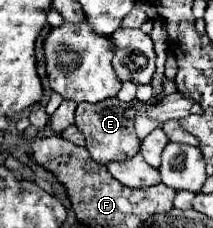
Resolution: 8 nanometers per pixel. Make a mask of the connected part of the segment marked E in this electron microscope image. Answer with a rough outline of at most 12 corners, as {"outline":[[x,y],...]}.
{"outline":[[80,103],[76,127],[100,165],[140,151],[134,109]]}

